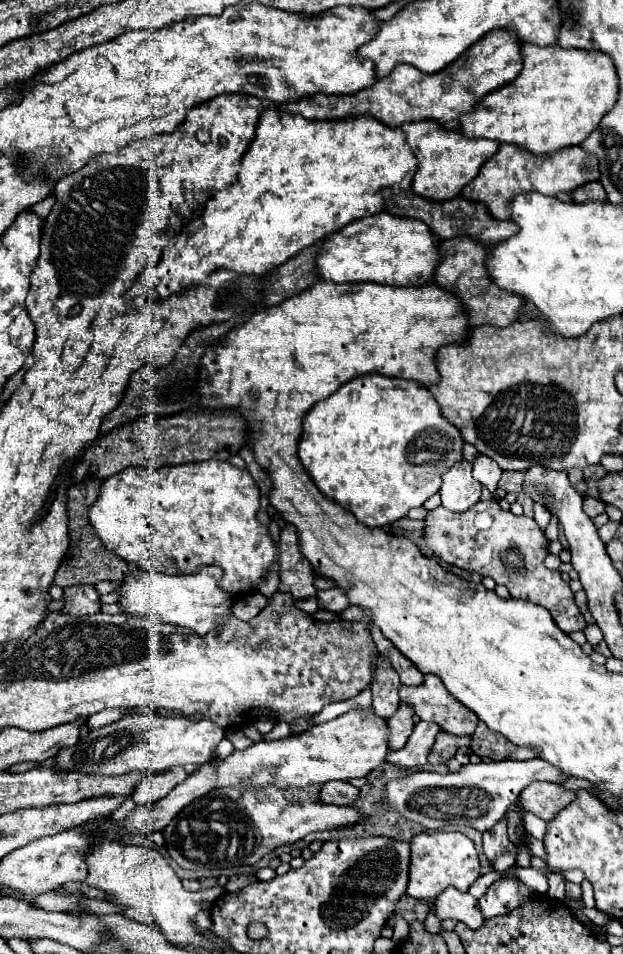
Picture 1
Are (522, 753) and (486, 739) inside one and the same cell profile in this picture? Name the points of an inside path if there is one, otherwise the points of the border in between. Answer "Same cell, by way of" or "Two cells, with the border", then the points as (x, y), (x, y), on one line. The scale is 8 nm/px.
Same cell, by way of (502, 750)

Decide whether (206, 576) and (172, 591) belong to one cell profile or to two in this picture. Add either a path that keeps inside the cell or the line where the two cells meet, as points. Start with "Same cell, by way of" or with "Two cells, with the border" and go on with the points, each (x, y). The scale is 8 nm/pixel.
Same cell, by way of (189, 583)

